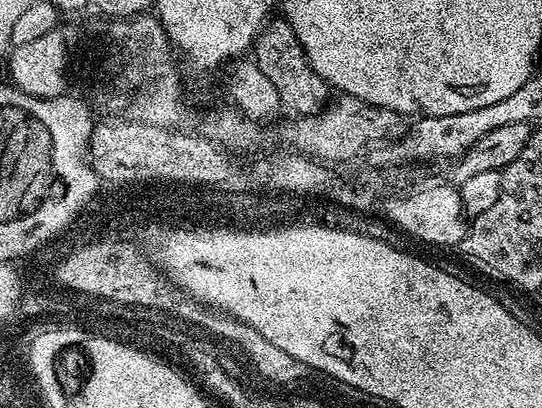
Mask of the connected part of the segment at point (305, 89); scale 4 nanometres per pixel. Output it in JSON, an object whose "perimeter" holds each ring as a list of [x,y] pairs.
{"perimeter":[[[283,17],[273,18],[261,30],[256,37],[256,42],[252,44],[250,55],[263,76],[274,85],[281,104],[285,108],[288,106],[294,111],[293,114],[303,117],[324,110],[330,99],[328,83],[322,77],[318,77],[318,73],[314,73],[312,67],[309,67],[308,58],[304,56],[304,47]]]}

